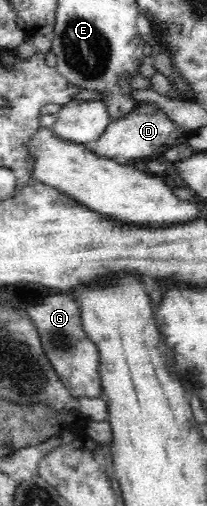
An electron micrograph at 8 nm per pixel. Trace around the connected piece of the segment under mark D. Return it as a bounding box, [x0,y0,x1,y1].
[87,104,188,164]

